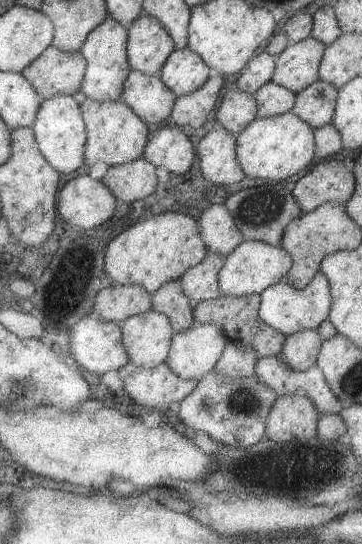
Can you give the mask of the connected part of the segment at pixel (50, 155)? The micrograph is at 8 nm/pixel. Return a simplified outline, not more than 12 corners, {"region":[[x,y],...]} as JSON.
{"region":[[71,95],[45,99],[33,125],[62,175],[86,163],[88,124]]}

